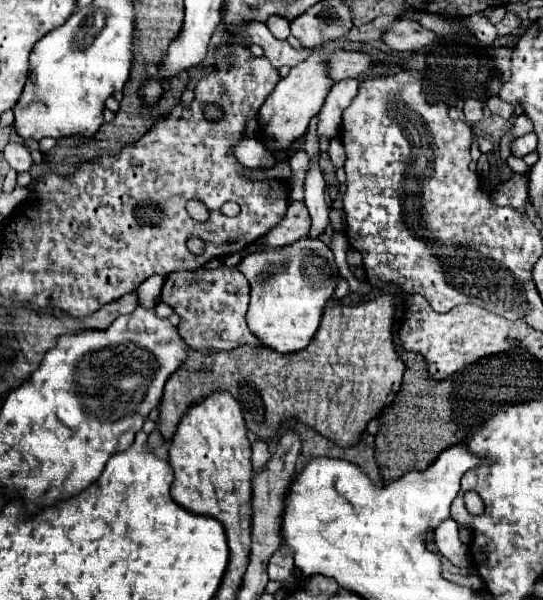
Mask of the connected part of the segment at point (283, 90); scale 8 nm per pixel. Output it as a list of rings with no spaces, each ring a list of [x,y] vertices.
[[[340,38],[340,40],[324,42],[316,48],[312,48],[310,56],[304,62],[300,62],[298,66],[294,66],[290,70],[290,74],[278,82],[274,92],[262,104],[262,108],[258,112],[258,122],[264,128],[266,136],[274,140],[278,150],[290,148],[290,144],[306,132],[308,122],[320,112],[326,96],[330,94],[330,90],[334,86],[334,80],[330,78],[328,54],[330,54],[330,50],[346,50],[346,46],[354,46],[354,42],[348,38]]]

